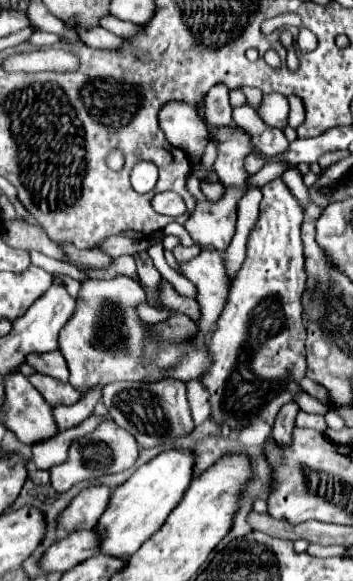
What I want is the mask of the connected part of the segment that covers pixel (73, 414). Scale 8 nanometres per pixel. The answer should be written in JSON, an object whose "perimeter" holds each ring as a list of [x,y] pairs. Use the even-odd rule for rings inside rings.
{"perimeter":[[[81,400],[75,404],[75,406],[69,406],[69,408],[53,408],[53,416],[55,420],[59,422],[59,430],[67,430],[67,428],[73,428],[81,422]]]}

